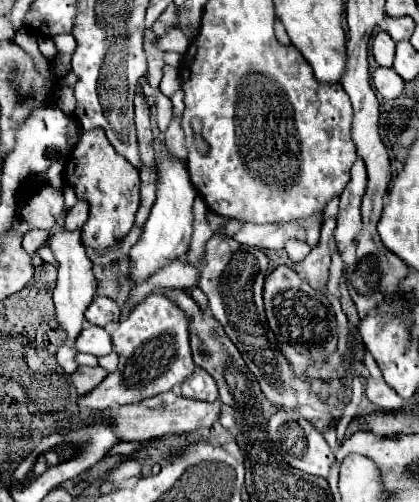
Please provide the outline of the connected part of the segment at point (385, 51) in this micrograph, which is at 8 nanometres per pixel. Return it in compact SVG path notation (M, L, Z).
M376 30L372 36L372 54L380 66L392 66L394 62L394 40L388 32Z

